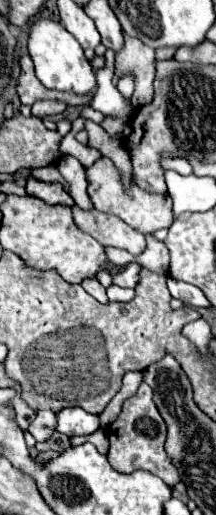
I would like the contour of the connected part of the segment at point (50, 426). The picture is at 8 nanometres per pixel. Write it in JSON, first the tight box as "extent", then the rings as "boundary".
{"extent":[30,411,56,443],"boundary":[[[38,411],[34,423],[30,425],[30,433],[38,443],[46,443],[56,433],[56,413],[54,411]]]}

